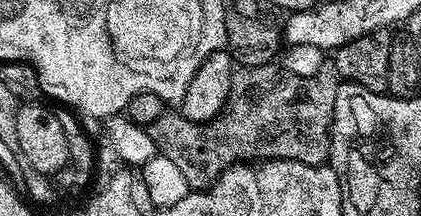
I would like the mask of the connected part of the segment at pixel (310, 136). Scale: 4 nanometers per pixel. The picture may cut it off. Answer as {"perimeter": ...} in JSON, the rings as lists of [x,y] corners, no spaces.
{"perimeter":[[[271,63],[268,65],[248,65],[245,67],[235,68],[234,78],[232,79],[232,91],[230,98],[226,101],[226,106],[222,108],[221,113],[217,117],[213,117],[211,121],[190,121],[187,117],[182,116],[181,112],[163,111],[151,125],[145,126],[148,135],[152,135],[152,143],[157,152],[163,153],[168,159],[172,159],[172,163],[176,163],[176,167],[184,174],[184,179],[188,179],[191,190],[205,191],[217,181],[226,169],[230,169],[233,165],[241,165],[243,163],[261,163],[263,161],[299,161],[305,165],[325,165],[332,157],[332,138],[330,128],[332,127],[332,119],[334,118],[334,108],[336,107],[336,91],[340,84],[338,72],[335,71],[333,64],[327,63],[320,67],[320,71],[316,71],[316,75],[305,77],[304,75],[292,75],[292,71],[282,68],[281,64]]]}

